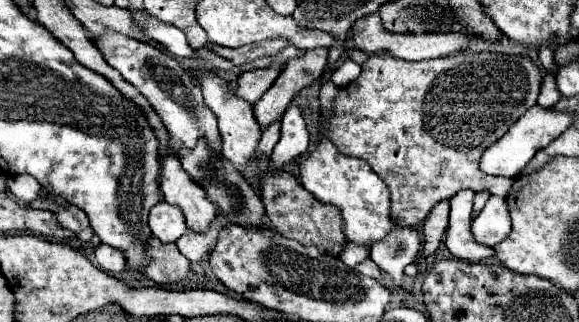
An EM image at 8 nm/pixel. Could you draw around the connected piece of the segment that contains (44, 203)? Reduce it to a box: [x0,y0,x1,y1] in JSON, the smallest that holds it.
[28,198,94,242]

